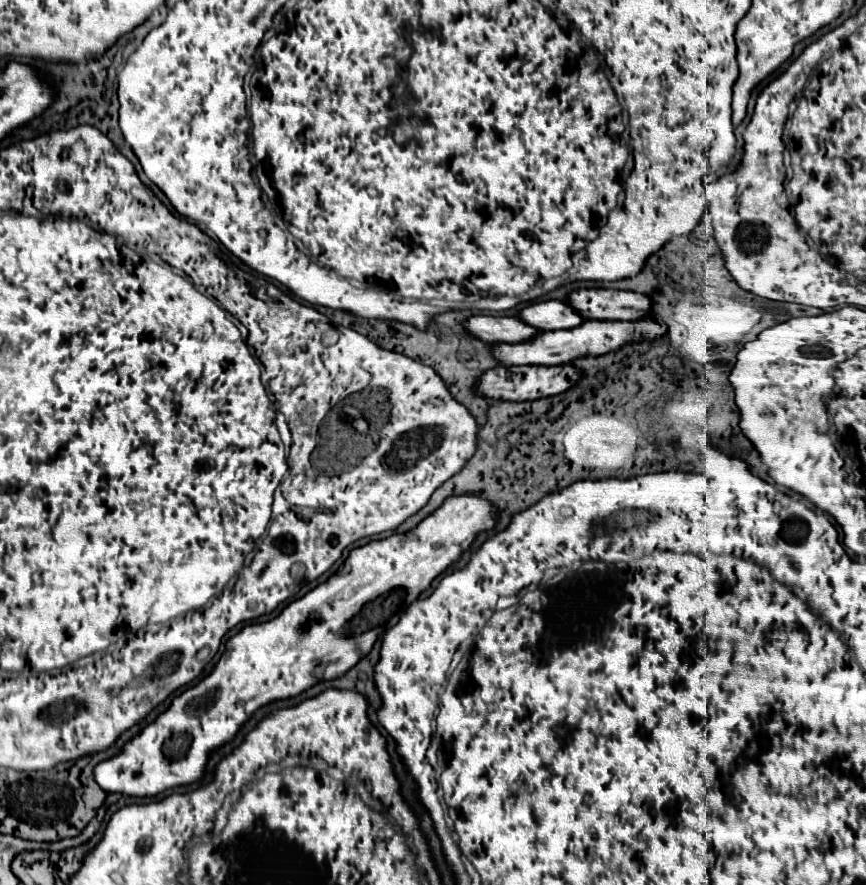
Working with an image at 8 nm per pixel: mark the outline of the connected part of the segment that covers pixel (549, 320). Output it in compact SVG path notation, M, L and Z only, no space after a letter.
M539 301L527 305L517 313L517 319L529 327L535 327L537 331L573 329L583 323L583 319L563 301Z

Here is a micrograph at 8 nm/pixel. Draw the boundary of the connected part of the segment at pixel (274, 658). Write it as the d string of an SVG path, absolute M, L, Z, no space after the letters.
M457 495L445 499L445 503L435 511L435 515L429 515L423 519L415 531L407 531L405 535L391 535L381 541L371 541L363 547L357 547L351 551L351 555L345 559L345 563L337 569L335 575L331 575L325 583L317 585L313 591L309 591L305 597L291 601L277 617L265 623L249 625L241 629L235 637L231 637L225 645L225 651L205 679L201 679L195 687L189 687L179 697L173 699L171 707L161 713L153 723L149 723L135 739L131 739L123 751L99 763L95 767L95 779L101 789L109 793L123 793L131 797L153 797L167 789L175 789L181 785L191 785L203 779L205 767L209 761L209 755L231 743L237 735L237 731L253 717L253 713L273 701L283 701L289 697L297 697L299 693L313 687L317 681L331 681L341 675L345 675L351 667L355 667L373 647L377 641L377 635L381 629L369 629L361 635L347 635L345 627L351 623L353 617L359 615L363 605L375 601L381 595L389 595L395 589L405 591L405 601L411 603L419 597L421 591L425 591L431 581L443 573L453 561L459 559L463 551L469 549L475 535L485 529L493 529L497 509L475 495Z

